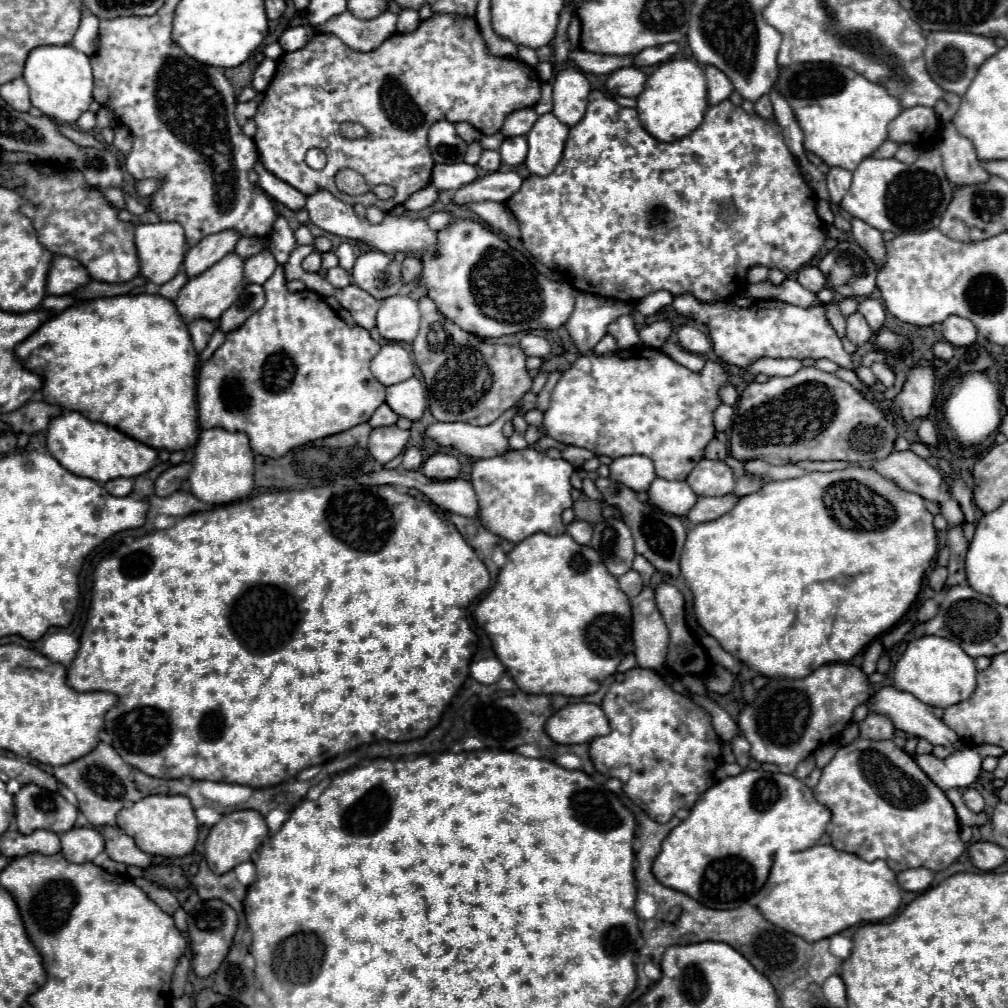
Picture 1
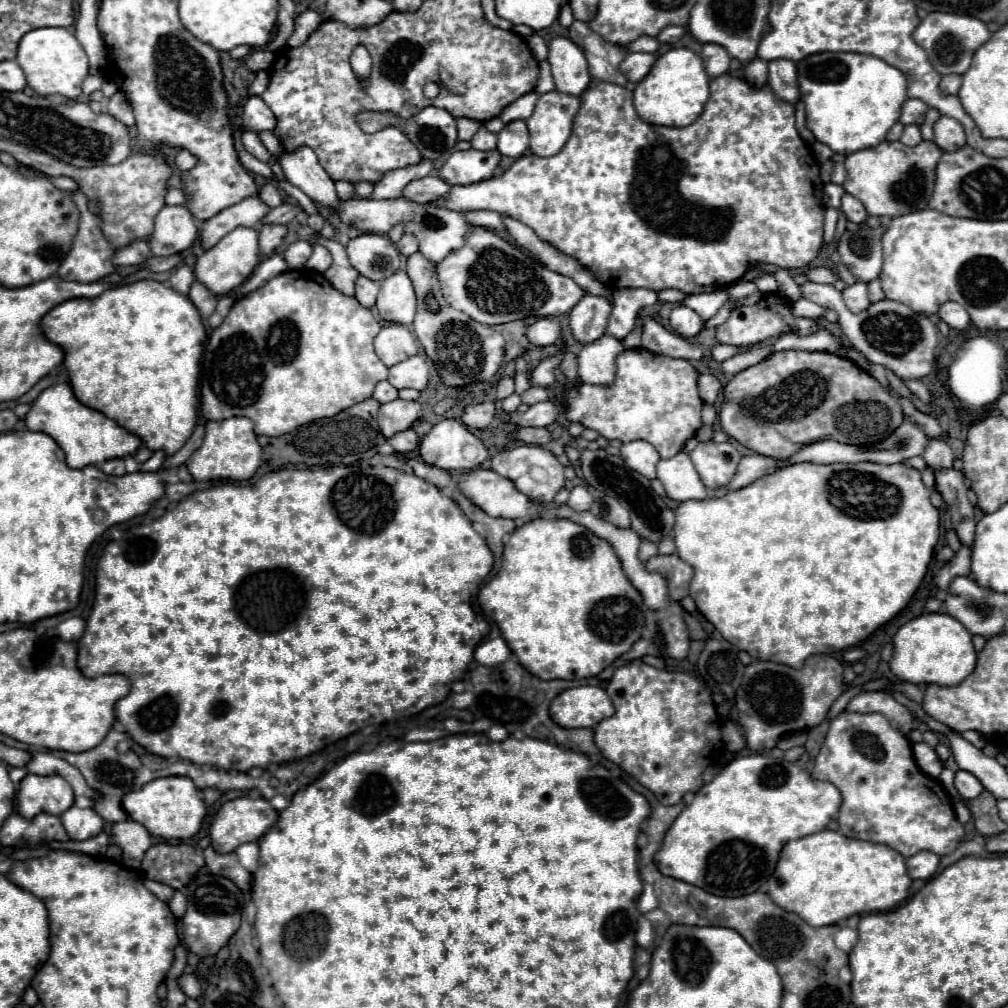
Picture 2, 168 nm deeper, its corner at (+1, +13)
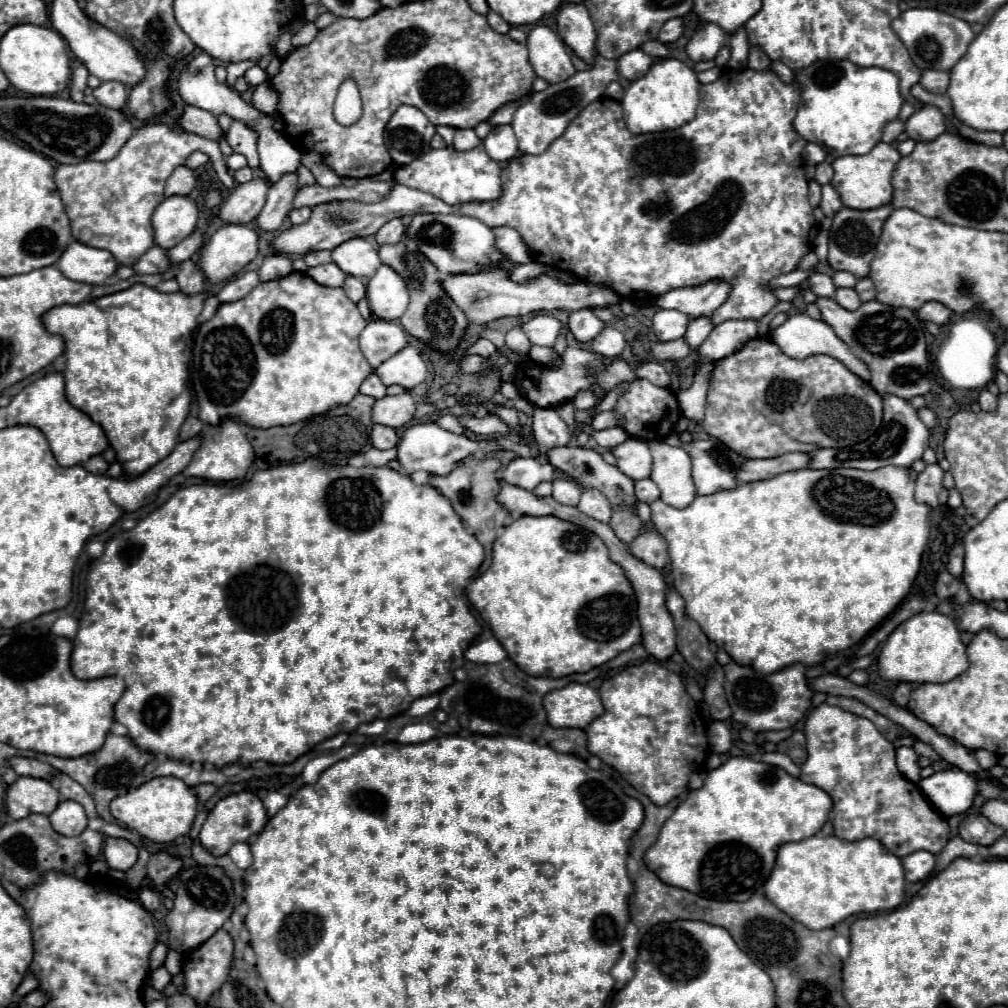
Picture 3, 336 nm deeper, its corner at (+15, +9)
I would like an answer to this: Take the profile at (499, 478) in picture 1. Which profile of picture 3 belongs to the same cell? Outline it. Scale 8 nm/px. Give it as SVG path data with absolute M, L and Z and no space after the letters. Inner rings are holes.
M515 459L503 469L503 479L511 485L531 491L541 481L553 481L555 467L549 463L537 463L535 459Z

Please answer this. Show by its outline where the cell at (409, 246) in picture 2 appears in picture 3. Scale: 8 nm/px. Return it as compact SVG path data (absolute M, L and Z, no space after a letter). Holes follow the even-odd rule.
M397 217L397 219L391 219L389 223L385 223L385 227L381 227L375 237L377 237L377 243L383 245L383 243L397 243L403 233L405 233L405 225Z

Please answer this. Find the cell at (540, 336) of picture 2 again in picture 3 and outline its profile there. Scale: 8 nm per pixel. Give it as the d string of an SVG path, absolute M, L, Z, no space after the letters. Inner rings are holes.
M549 313L543 315L535 315L533 319L529 319L527 323L523 323L523 331L527 333L529 341L533 345L543 345L543 347L553 347L555 339L561 331L561 321L555 319Z

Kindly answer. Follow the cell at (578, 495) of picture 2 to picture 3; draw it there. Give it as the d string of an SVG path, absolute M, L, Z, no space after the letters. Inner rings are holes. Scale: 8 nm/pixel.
M573 479L553 481L553 499L557 499L559 503L577 505L579 497L581 497L581 487L577 481L573 481Z

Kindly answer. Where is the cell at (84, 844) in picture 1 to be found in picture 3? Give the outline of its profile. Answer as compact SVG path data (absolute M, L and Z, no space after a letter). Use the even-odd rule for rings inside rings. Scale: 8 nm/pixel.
M69 799L57 805L57 809L49 815L49 821L57 833L67 837L79 835L87 827L85 809L77 801L69 801Z

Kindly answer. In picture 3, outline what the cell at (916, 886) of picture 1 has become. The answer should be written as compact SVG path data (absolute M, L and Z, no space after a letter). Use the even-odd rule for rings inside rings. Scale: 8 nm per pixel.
M915 851L907 857L903 857L903 867L905 867L907 881L911 881L911 883L925 881L935 867L935 855L929 851Z

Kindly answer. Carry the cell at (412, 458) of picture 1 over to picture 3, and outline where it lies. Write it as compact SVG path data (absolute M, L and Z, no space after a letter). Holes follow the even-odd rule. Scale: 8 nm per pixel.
M373 425L371 441L373 441L373 447L377 447L377 449L391 449L391 447L395 447L399 443L399 437L397 437L393 427Z

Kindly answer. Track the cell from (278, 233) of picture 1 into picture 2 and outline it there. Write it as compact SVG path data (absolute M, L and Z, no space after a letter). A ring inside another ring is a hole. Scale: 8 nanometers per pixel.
M271 183L263 185L263 187L259 189L259 195L261 195L261 199L263 199L269 207L279 207L279 203L283 203L283 199L281 199L279 191L277 191Z

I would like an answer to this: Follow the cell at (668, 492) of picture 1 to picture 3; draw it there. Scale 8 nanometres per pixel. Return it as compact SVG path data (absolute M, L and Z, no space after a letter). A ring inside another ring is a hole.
M647 441L653 455L651 481L661 489L661 499L671 507L683 509L695 499L691 477L691 457L681 447L671 447L665 441Z

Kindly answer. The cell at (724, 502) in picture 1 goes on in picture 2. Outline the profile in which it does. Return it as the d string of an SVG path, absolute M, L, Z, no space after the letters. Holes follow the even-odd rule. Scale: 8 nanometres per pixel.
M751 455L751 457L743 457L739 461L739 467L737 467L737 473L735 477L731 479L731 483L727 483L727 487L719 487L715 491L711 491L713 497L723 497L727 495L729 491L737 491L737 489L743 489L747 485L751 485L753 481L757 481L759 477L767 475L767 473L773 473L777 469L777 461L771 459L771 457L763 457L763 455Z

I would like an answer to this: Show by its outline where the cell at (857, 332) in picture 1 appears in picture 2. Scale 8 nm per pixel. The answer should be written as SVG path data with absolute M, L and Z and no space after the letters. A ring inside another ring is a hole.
M857 281L855 285L845 287L843 289L843 301L847 303L849 311L855 311L855 313L865 311L871 305L869 299L867 299L867 283Z

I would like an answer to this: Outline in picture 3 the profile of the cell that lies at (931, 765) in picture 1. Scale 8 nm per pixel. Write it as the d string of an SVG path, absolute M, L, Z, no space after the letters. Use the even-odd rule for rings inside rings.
M899 747L897 749L897 769L901 771L901 775L905 775L905 779L919 783L919 765L917 765L917 753L913 751L913 747Z

